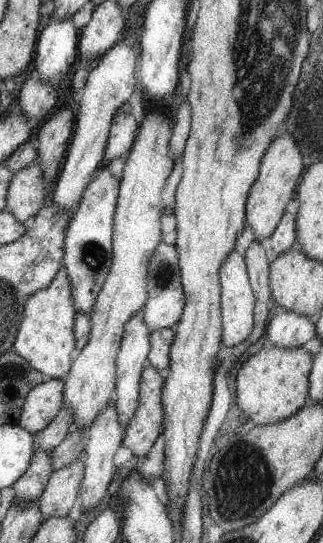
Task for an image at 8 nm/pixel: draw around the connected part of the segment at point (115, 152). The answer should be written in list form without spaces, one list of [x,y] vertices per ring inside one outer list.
[[[129,102],[119,108],[118,114],[115,115],[114,122],[111,123],[110,139],[107,140],[107,150],[105,160],[113,158],[127,158],[131,146],[134,146],[135,134],[137,134],[137,120],[133,118],[129,110]]]

